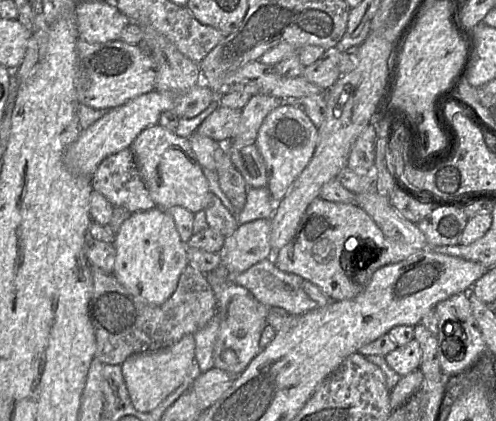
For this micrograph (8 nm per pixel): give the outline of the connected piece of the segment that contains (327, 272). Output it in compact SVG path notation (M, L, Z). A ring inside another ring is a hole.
M316 198L301 217L292 240L278 252L274 253L272 260L281 271L296 274L305 281L310 281L317 285L331 301L343 301L355 298L365 287L354 282L354 277L369 276L369 283L377 269L404 260L418 250L421 249L415 249L409 244L385 237L373 219L355 203L336 203ZM346 251L350 252L355 258L355 264L345 265L342 262L341 256Z

